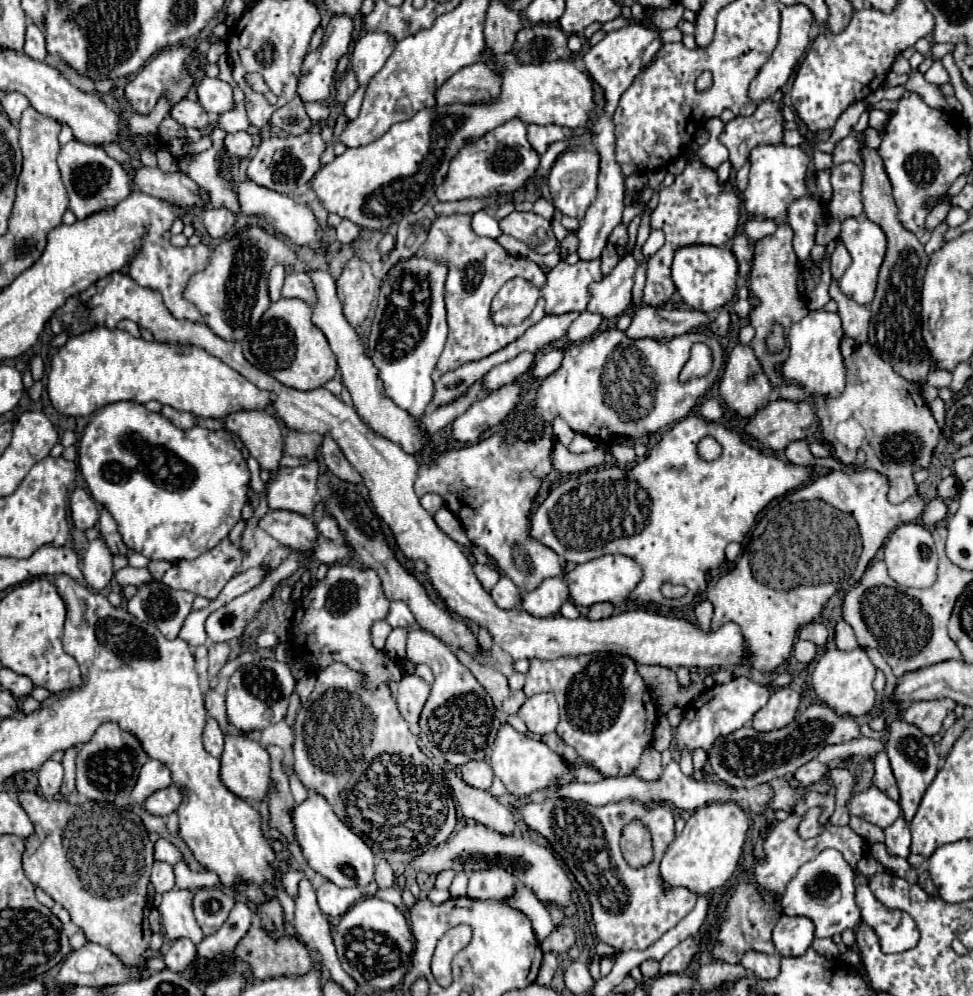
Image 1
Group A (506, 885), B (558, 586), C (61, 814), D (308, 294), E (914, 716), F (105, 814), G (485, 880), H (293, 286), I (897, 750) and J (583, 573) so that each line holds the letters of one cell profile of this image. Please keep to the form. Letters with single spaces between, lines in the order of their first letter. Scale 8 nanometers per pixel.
A G
B
C F
D H
E
I
J

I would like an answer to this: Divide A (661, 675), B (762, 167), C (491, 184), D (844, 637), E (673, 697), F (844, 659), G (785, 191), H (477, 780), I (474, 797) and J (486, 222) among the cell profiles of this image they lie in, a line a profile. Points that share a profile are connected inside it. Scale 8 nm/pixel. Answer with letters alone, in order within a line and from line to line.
A E
B G
C
D
F
H
I
J

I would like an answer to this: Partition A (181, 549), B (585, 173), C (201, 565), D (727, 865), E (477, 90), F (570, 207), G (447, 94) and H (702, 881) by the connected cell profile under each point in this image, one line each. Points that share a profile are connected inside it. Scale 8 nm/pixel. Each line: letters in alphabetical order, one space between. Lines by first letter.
A
B F
C
D H
E G

